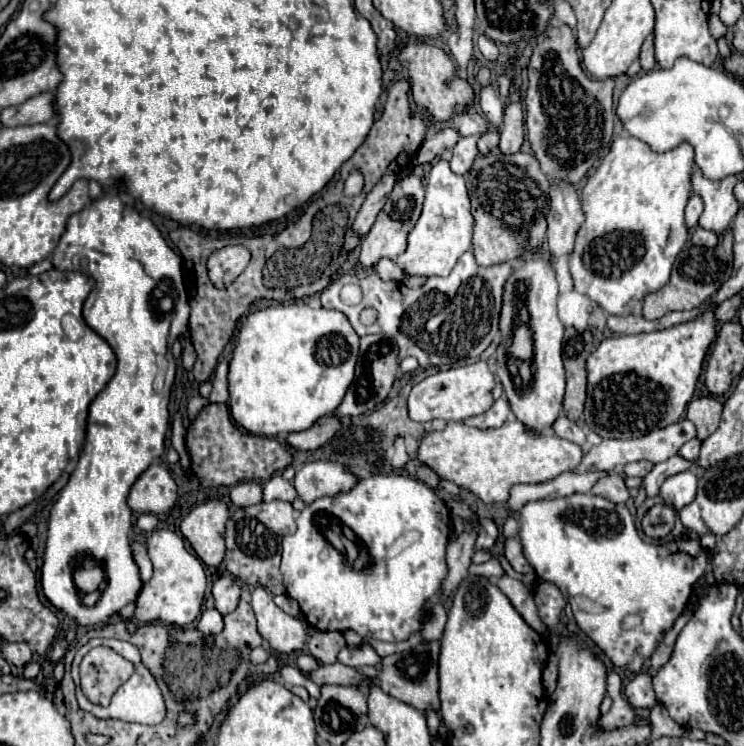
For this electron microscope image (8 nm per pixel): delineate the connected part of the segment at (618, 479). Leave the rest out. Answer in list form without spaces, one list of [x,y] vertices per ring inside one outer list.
[[[609,473],[609,475],[601,477],[595,483],[595,487],[591,489],[591,493],[607,497],[613,503],[625,503],[629,499],[629,489],[625,487],[625,479],[617,473]]]

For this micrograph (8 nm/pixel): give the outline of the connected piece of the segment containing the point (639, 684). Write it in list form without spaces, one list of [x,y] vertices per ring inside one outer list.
[[[647,673],[635,675],[635,679],[625,687],[625,697],[637,709],[651,709],[657,703],[651,685],[651,675]]]

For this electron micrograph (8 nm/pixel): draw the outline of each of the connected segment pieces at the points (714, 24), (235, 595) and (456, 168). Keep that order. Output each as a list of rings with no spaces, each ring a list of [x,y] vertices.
[[[711,15],[709,17],[709,33],[711,33],[711,37],[715,39],[715,41],[719,41],[723,35],[725,35],[725,25],[719,21],[719,17],[717,15]]]
[[[221,577],[215,585],[213,585],[213,597],[215,597],[215,607],[221,615],[227,615],[231,611],[237,609],[237,603],[243,595],[241,585],[231,579],[231,577]]]
[[[473,135],[473,137],[461,137],[457,141],[457,145],[453,147],[453,159],[451,159],[451,171],[453,173],[465,175],[471,169],[473,161],[477,157],[477,139],[479,137]]]

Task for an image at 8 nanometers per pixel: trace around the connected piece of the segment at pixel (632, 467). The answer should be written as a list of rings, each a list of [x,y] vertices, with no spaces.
[[[637,461],[637,463],[629,463],[629,477],[645,477],[651,471],[653,463],[649,461]]]

